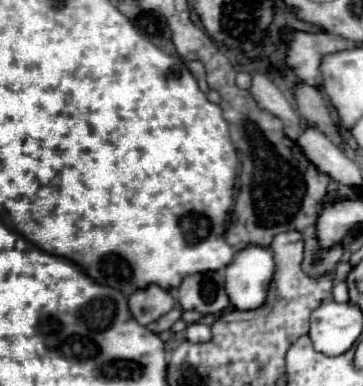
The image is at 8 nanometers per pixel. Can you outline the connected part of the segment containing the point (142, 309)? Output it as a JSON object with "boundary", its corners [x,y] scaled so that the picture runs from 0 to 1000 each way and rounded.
{"boundary":[[[419,738],[397,754],[375,754],[353,775],[353,801],[358,801],[364,821],[375,821],[375,832],[386,832],[386,842],[408,842],[408,837],[441,826],[474,795],[479,795],[474,764],[457,749],[441,749],[435,738]]]}

